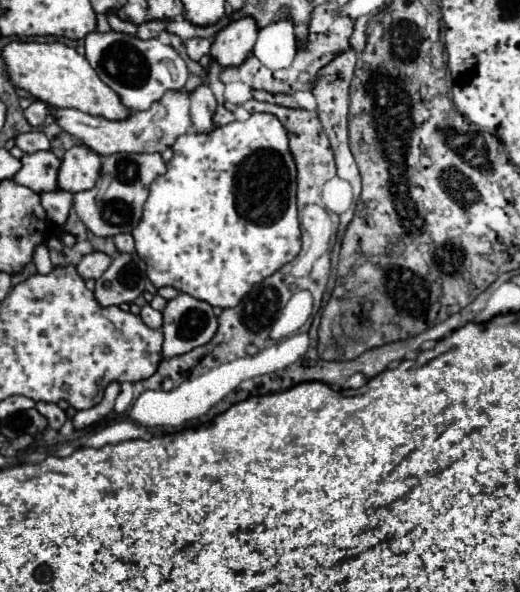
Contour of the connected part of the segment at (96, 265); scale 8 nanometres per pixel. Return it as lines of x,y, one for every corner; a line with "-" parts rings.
92,252
92,254
86,254
82,260
80,260
80,264
76,266
76,272
84,278
84,280
98,280
104,272
106,272
106,268
110,266
110,256
106,256
106,254
102,254
102,252

